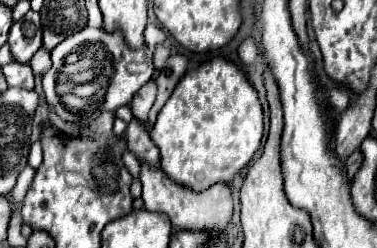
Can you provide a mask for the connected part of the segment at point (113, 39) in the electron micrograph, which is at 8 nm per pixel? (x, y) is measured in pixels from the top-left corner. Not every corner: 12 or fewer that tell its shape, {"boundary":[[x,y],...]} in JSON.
{"boundary":[[84,27],[70,43],[102,43],[112,55],[102,111],[128,105],[152,77],[144,43],[132,49],[120,31]]}

